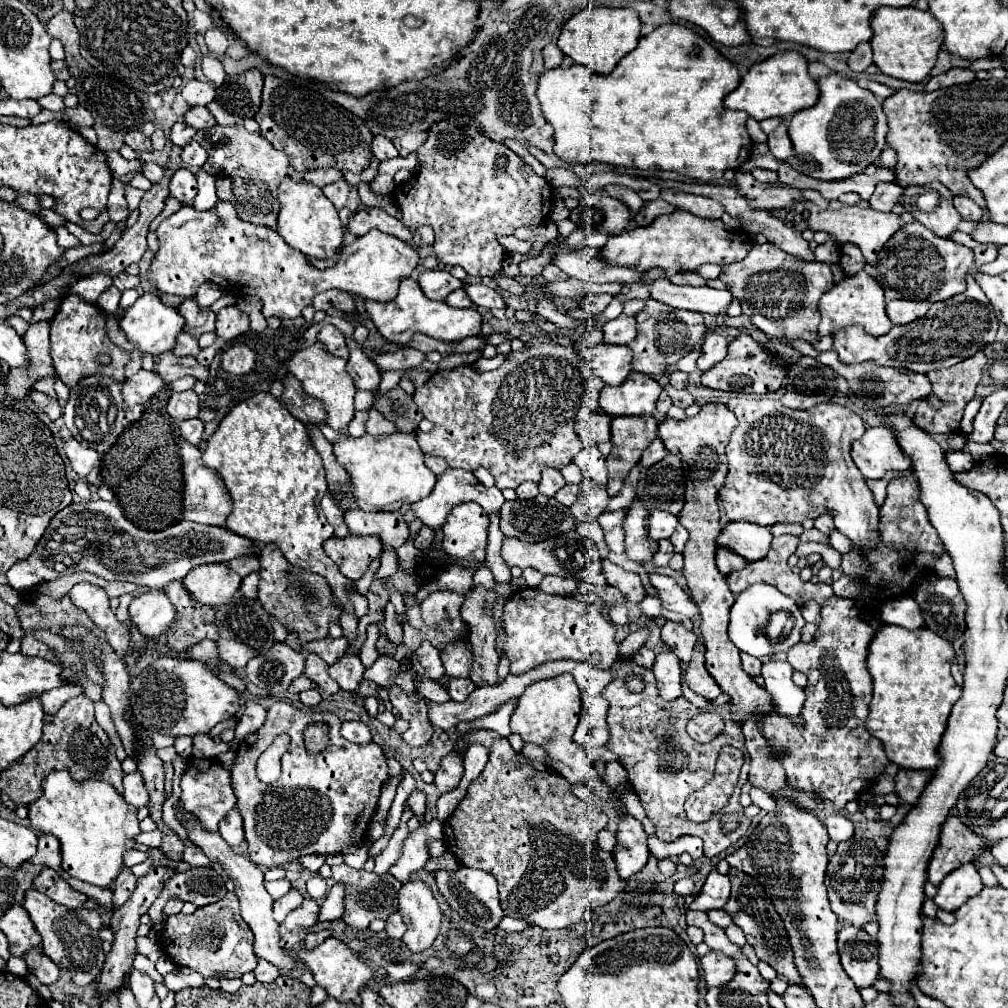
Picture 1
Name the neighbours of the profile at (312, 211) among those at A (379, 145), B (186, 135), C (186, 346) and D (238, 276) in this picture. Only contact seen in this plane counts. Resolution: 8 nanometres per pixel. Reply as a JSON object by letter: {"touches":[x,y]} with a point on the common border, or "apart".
{"A":"apart","B":"apart","C":"apart","D":{"touches":[289,244]}}

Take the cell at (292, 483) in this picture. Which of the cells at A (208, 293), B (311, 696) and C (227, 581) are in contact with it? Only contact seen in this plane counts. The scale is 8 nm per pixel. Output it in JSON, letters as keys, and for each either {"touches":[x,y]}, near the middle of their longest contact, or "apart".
{"A":"apart","B":"apart","C":"apart"}

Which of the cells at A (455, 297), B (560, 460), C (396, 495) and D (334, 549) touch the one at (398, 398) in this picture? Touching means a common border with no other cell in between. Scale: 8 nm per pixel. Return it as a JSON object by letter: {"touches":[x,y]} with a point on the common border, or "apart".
{"A":"apart","B":{"touches":[418,407]},"C":{"touches":[406,432]},"D":"apart"}

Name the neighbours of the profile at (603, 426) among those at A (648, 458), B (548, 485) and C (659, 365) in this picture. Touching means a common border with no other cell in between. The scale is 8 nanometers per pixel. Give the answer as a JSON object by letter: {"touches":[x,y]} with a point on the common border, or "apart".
{"A":"apart","B":"apart","C":"apart"}

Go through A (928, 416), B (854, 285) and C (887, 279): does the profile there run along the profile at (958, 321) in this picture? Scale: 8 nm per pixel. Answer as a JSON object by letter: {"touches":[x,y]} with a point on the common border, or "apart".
{"A":{"touches":[957,363]},"B":{"touches":[863,328]},"C":{"touches":[951,297]}}

